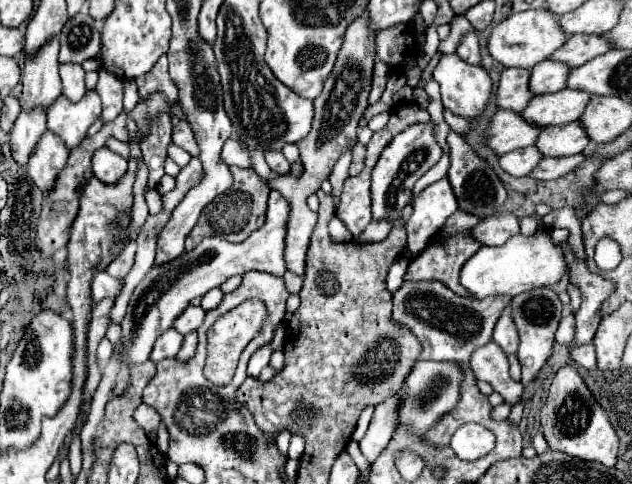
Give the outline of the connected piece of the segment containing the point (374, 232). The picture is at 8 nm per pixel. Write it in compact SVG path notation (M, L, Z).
M374 220L370 226L366 226L366 230L364 230L364 234L362 234L362 238L358 238L360 242L380 242L380 240L384 240L388 234L390 234L390 230L392 230L392 222L388 222L388 220Z

